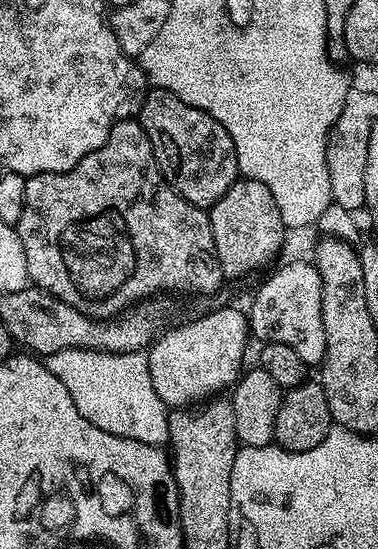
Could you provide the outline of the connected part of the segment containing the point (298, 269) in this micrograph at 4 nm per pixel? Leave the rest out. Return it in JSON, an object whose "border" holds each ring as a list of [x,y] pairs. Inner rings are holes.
{"border":[[[298,259],[295,263],[275,266],[258,287],[248,306],[248,327],[258,341],[288,345],[308,365],[321,364],[326,352],[324,313],[322,312],[322,278],[313,262]]]}

